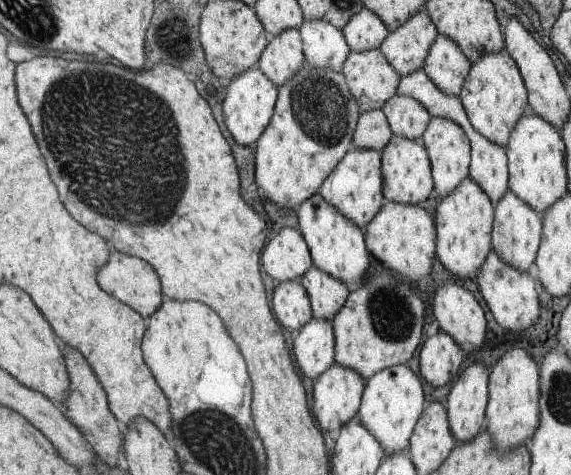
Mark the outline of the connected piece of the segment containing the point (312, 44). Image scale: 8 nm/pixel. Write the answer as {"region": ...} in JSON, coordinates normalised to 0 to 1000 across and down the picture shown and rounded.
{"region":[[[543,42],[522,63],[532,84],[534,124],[545,139],[601,149],[616,103],[597,59],[567,42]]]}

